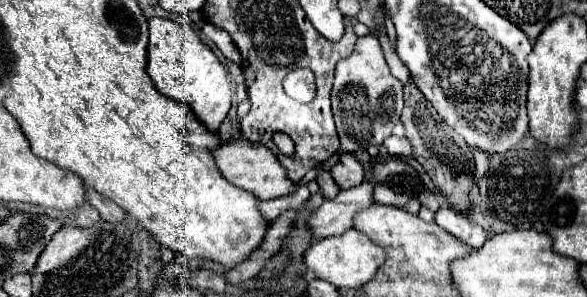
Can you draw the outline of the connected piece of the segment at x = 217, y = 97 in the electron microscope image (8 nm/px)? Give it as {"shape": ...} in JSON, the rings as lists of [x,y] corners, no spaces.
{"shape":[[[154,17],[148,23],[150,23],[148,75],[152,77],[156,89],[162,95],[178,99],[180,103],[188,105],[196,113],[196,117],[212,133],[216,133],[232,105],[232,91],[226,67],[212,53],[212,49],[200,41],[200,37],[192,29],[162,17]]]}

